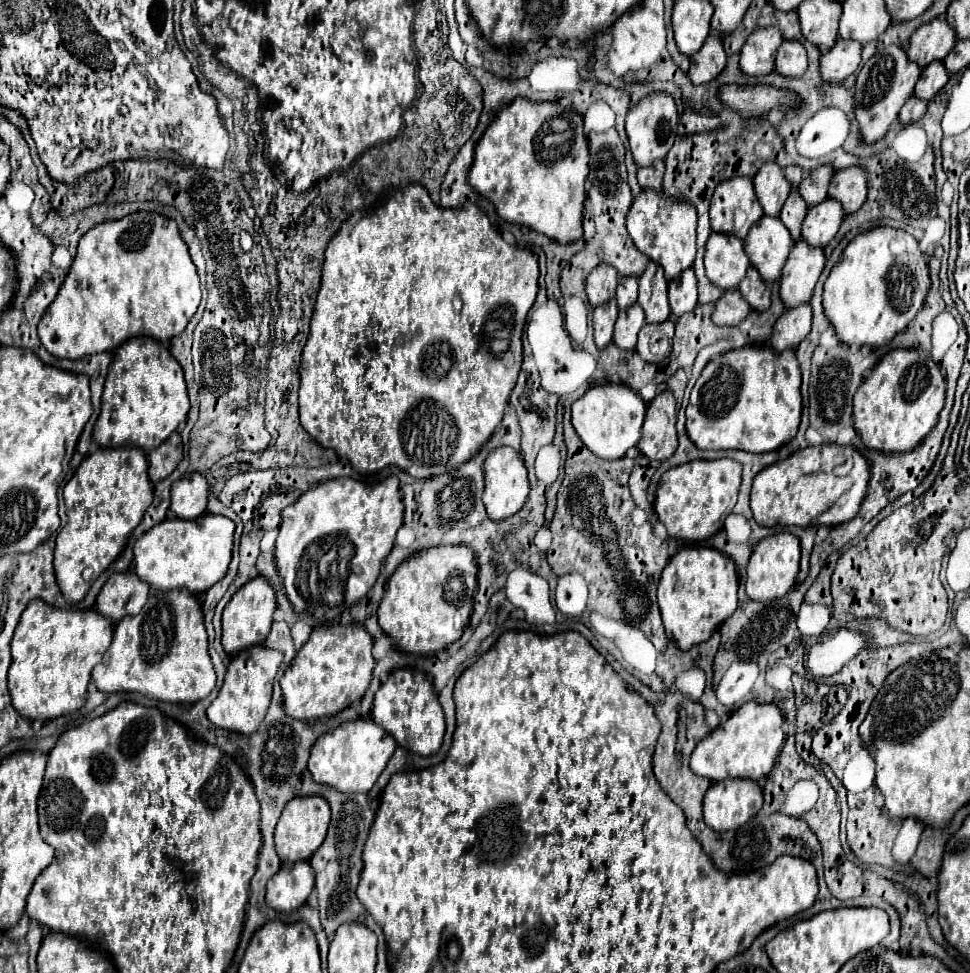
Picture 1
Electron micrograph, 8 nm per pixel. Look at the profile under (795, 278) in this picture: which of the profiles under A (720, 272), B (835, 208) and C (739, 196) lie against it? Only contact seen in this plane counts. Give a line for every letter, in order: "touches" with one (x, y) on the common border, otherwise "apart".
A: apart
B: touches (810, 245)
C: apart

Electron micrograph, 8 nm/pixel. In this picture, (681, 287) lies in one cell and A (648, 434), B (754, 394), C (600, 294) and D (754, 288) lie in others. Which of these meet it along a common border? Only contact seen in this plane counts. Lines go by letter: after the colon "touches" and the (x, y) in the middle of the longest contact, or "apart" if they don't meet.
A: apart
B: apart
C: apart
D: apart

